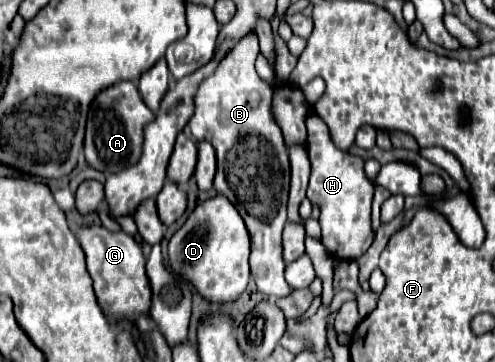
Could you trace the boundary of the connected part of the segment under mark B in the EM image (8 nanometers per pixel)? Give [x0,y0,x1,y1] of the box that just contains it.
[188,36,292,298]

